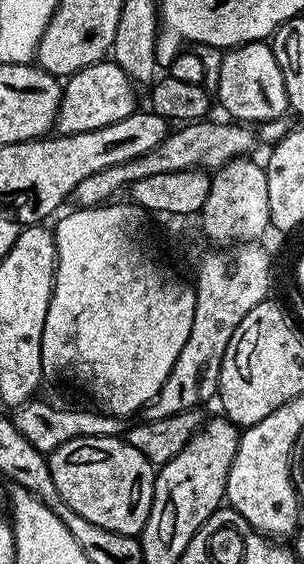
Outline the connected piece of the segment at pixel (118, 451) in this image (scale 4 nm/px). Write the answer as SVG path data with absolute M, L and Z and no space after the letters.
M86 436L66 440L66 444L47 455L47 460L58 496L62 496L62 500L74 508L78 516L110 532L139 535L146 524L146 516L150 516L157 467L146 460L138 448L120 436Z

